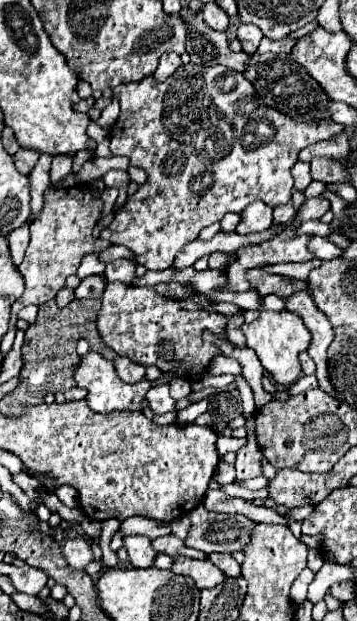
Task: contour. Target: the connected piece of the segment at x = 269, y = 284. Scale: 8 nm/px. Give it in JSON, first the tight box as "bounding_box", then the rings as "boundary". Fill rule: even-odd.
{"bounding_box":[245,269,307,297],"boundary":[[[249,269],[249,271],[245,271],[245,275],[247,275],[247,281],[255,287],[255,291],[257,291],[259,295],[263,295],[263,297],[269,295],[269,293],[275,293],[275,295],[279,295],[279,297],[287,297],[287,295],[291,295],[293,291],[307,287],[305,281],[301,281],[301,285],[289,285],[289,283],[283,281],[283,277],[265,273],[265,271],[261,271],[261,269]]]}

